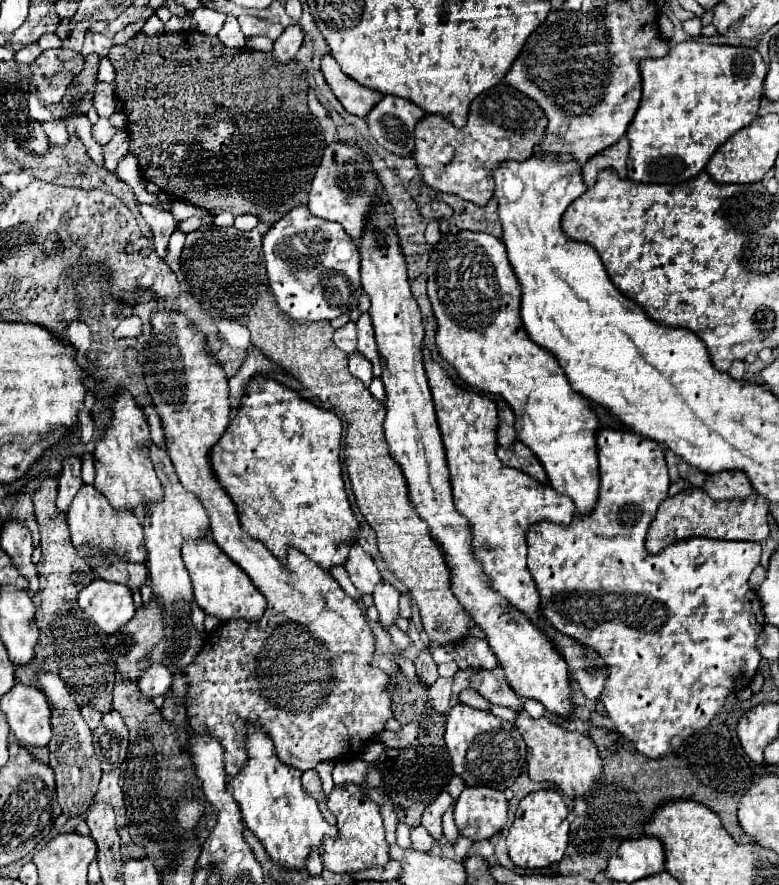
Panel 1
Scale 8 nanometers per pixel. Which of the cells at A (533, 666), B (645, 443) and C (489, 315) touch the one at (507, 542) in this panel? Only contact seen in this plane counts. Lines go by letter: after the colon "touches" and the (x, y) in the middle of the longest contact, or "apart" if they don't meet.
A: touches (464, 515)
B: touches (527, 554)
C: touches (564, 494)

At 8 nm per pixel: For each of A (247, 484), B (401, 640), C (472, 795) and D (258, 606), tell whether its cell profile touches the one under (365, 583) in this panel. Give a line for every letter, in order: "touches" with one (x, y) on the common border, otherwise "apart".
A: touches (348, 553)
B: apart
C: apart
D: apart

